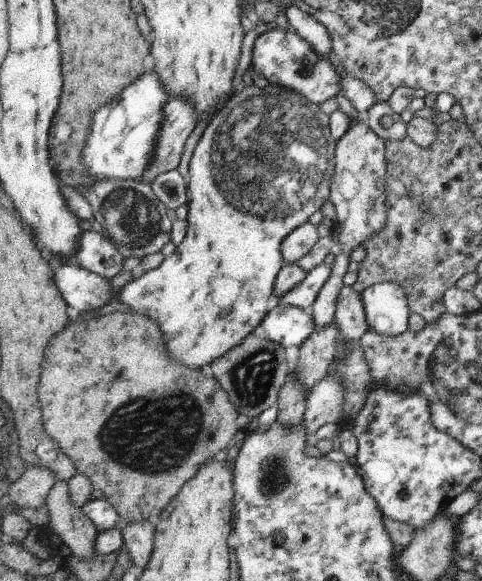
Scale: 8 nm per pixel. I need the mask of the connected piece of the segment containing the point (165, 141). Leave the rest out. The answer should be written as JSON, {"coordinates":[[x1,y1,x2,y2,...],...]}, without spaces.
{"coordinates":[[174,97,165,108,163,130,159,132,155,162,141,176,151,184,156,176,178,168,184,146,199,119,194,106,186,98]]}

